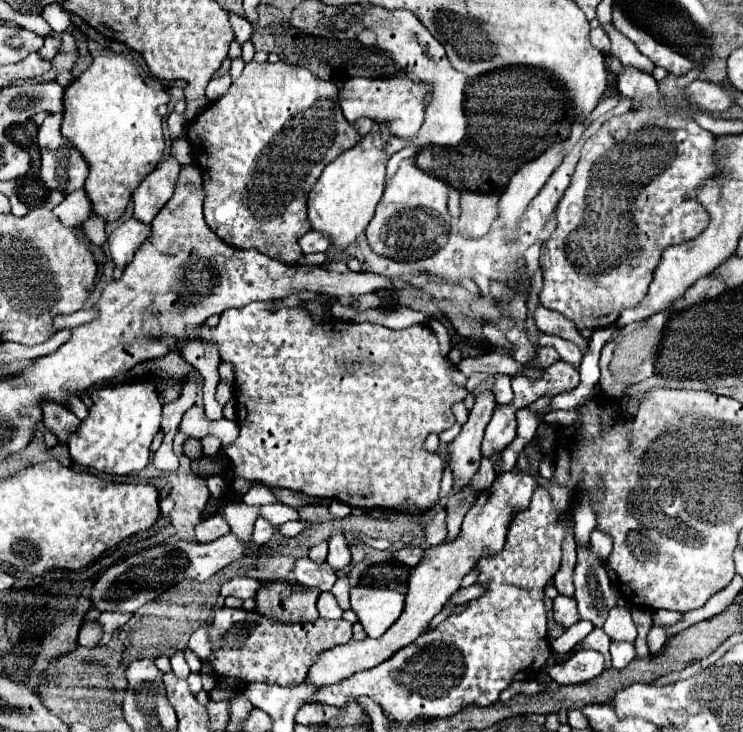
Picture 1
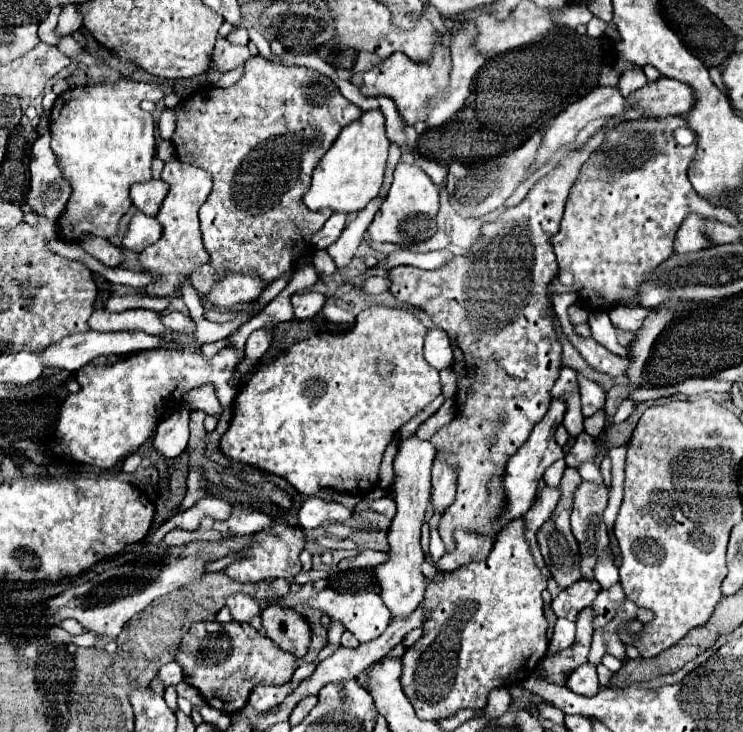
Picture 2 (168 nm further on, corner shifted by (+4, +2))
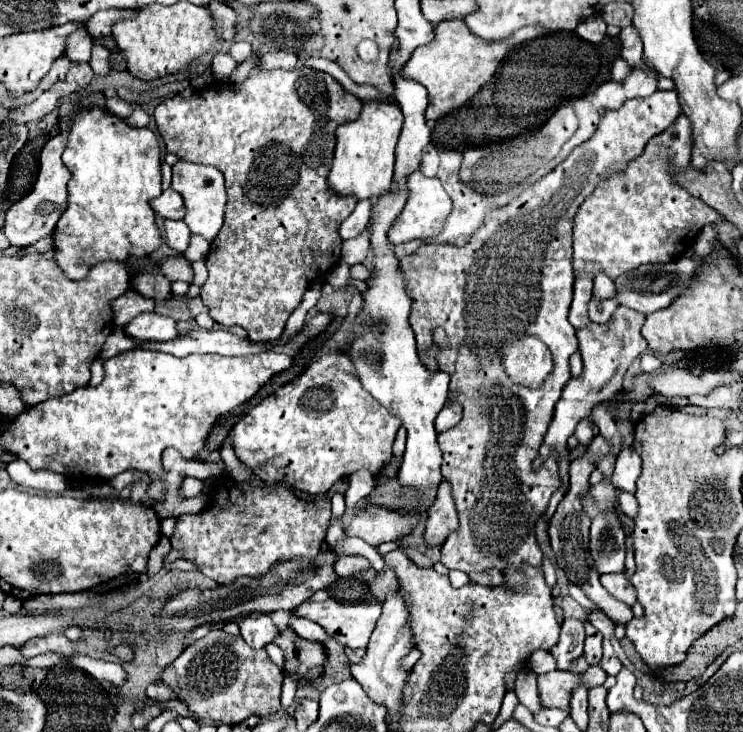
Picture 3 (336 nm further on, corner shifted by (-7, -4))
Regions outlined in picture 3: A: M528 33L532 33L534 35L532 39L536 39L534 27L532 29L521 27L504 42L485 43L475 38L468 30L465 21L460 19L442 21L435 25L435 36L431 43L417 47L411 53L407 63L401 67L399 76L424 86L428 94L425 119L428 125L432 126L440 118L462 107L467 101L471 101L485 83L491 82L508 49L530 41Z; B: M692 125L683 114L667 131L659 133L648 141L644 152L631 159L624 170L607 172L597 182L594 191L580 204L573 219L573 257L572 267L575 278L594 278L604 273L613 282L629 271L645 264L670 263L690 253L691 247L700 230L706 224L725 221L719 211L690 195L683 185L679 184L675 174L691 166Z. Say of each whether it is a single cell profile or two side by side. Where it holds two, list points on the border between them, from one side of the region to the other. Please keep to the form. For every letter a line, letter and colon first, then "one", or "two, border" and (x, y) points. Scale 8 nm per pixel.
A: one
B: one

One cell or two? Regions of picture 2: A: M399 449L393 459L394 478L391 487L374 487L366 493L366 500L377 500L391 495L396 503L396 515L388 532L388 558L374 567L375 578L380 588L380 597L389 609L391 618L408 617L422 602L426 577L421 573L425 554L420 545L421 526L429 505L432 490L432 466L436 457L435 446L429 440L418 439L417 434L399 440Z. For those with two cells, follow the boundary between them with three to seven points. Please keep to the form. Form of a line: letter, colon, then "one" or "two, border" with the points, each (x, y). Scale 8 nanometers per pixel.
A: one

